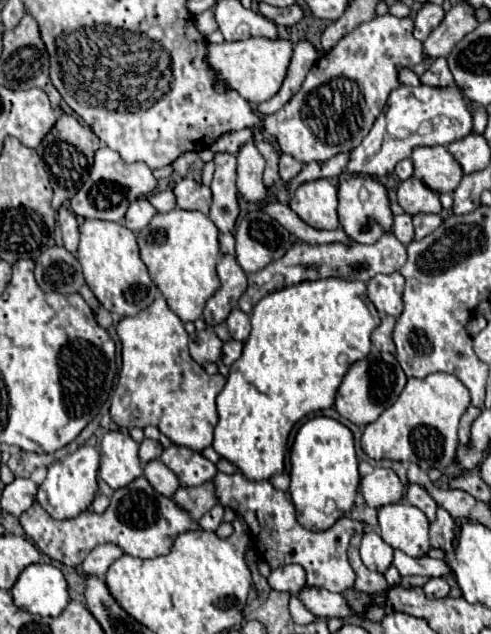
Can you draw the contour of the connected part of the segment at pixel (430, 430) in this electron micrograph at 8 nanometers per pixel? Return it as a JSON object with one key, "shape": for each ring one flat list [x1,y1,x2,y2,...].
{"shape":[[432,373,426,379,410,377,398,401,364,429,362,449,376,461,408,461,424,471,446,469,456,461,458,421,468,405,468,389,450,373]]}

